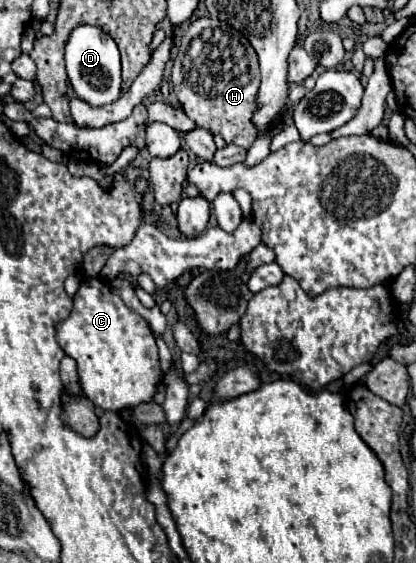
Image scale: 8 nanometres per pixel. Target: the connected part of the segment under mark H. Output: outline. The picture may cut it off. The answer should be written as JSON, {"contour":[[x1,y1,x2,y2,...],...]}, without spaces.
{"contour":[[201,17,189,25,173,59,171,83,185,115,199,127,221,135,227,143,249,149,257,139,251,127,255,95,259,89,259,63,251,43,231,25]]}

